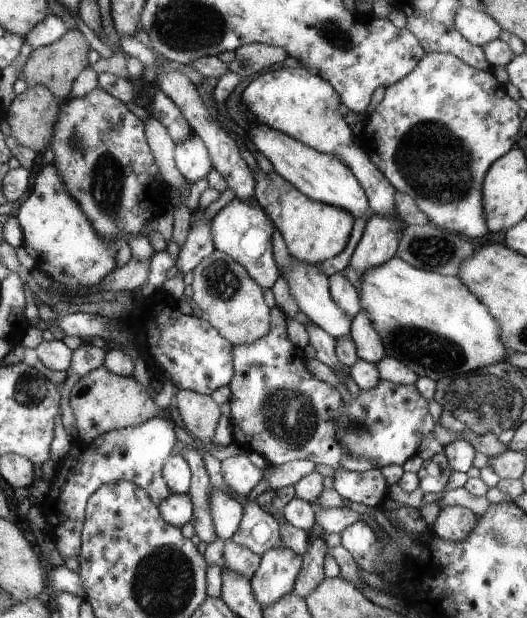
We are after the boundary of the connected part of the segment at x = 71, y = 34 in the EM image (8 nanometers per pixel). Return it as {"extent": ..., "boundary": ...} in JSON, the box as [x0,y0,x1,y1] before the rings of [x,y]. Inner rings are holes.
{"extent":[21,28,88,101],"boundary":[[[70,28],[60,40],[32,49],[24,68],[22,68],[21,78],[25,80],[28,87],[32,88],[36,84],[42,84],[42,86],[49,88],[54,96],[65,101],[72,90],[74,80],[88,66],[86,52],[88,52],[88,44],[84,42],[84,34],[80,34],[80,30]]]}

